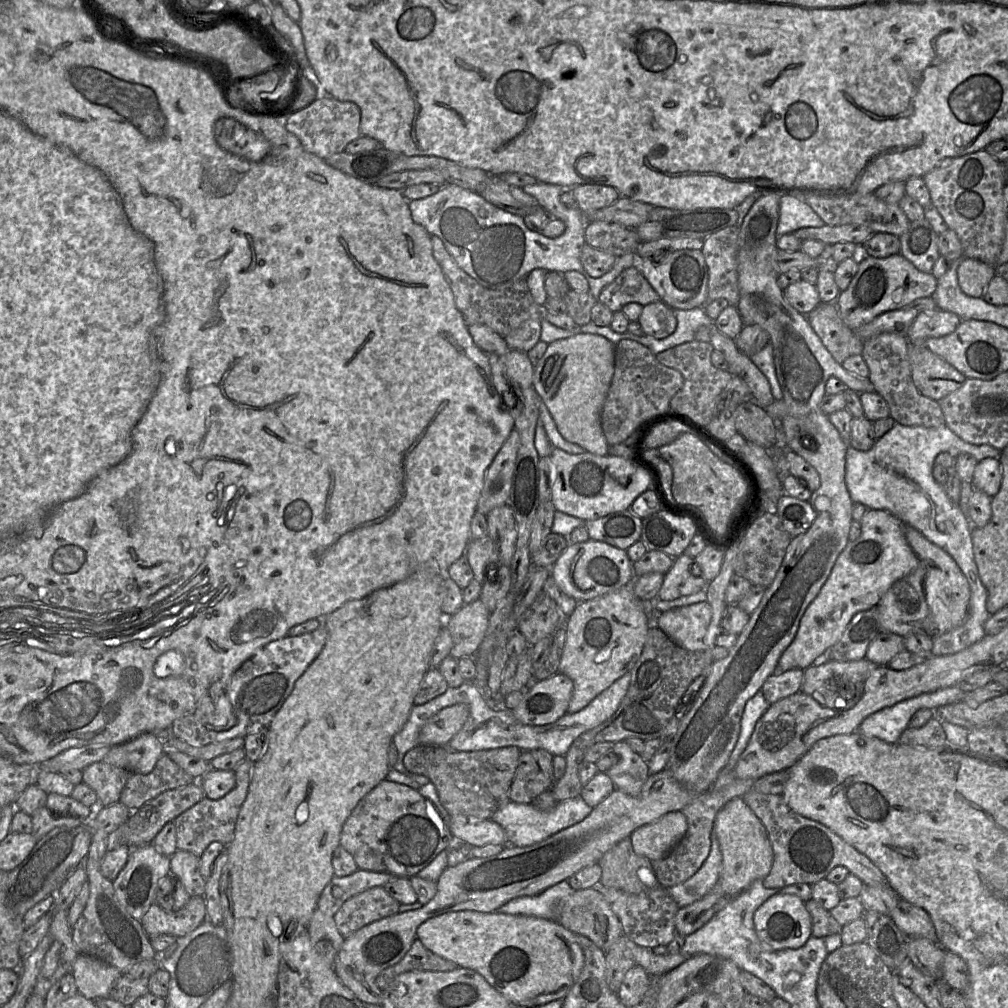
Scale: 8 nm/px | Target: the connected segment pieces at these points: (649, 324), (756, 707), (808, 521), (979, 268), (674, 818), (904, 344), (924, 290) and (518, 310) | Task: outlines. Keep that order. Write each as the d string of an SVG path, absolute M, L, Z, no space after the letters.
M662 301L644 305L637 322L641 325L645 335L656 339L668 337L677 327L674 309Z
M761 690L747 701L741 718L739 737L723 769L724 774L731 772L735 768L739 757L747 747L758 719L766 712L769 705Z
M782 495L778 499L774 512L780 517L783 528L792 538L806 533L816 517L809 501L802 501L788 495Z
M962 257L957 269L960 289L968 296L979 298L986 291L989 282L996 274L996 267L978 259Z
M672 811L636 829L630 839L637 855L655 861L668 855L686 831L687 821L683 813Z
M884 332L863 342L862 356L869 368L868 379L874 391L881 395L890 409L890 417L904 426L937 428L945 425L939 403L922 395L916 388L908 357L908 339L905 334Z
M900 253L885 258L860 254L857 273L833 305L843 322L855 331L886 311L902 308L918 298L930 297L936 286L937 279L931 273L919 271Z
M431 236L433 256L440 265L453 292L455 304L463 315L467 325L481 324L492 328L502 337L517 329L524 321L531 317L543 317L543 307L538 305L528 288L526 278L519 279L511 286L503 289L490 289L479 284L470 277L455 262L447 252L441 239Z

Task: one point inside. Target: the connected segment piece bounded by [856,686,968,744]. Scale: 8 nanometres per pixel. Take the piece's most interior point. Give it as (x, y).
(888, 724)

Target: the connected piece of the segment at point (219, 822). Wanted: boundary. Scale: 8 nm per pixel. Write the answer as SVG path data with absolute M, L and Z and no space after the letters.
M245 759L233 769L235 786L225 796L216 800L204 797L173 820L176 827L176 846L178 850L189 851L200 857L213 842L221 842L225 846L230 844L234 836L240 808L247 796L251 774L253 773L253 764L253 762Z

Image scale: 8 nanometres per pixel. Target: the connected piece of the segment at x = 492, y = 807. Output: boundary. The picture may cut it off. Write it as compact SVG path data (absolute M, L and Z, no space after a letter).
M418 745L405 754L403 763L409 771L430 780L450 816L463 815L485 820L491 819L499 809L511 802L509 790L520 754L521 750L514 746L458 752L448 746Z

